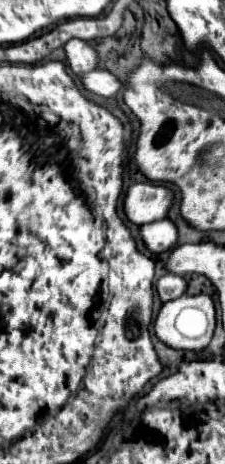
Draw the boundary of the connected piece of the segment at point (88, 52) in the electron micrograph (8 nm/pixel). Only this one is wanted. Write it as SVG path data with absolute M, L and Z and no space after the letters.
M69 40L63 44L65 64L73 74L85 74L97 68L97 52L85 40Z

